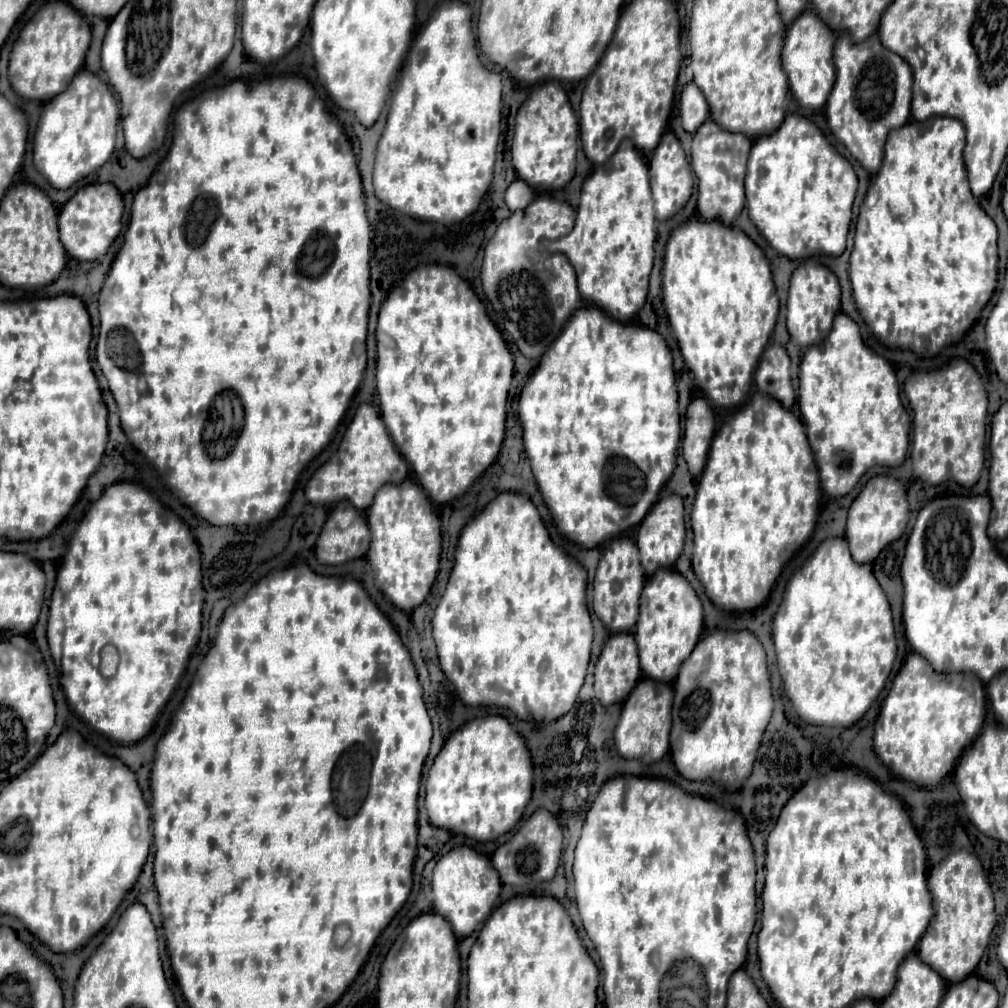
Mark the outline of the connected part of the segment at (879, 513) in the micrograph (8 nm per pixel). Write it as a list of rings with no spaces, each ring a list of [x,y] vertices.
[[[886,476],[872,478],[862,488],[862,492],[848,510],[846,540],[850,544],[852,558],[858,564],[872,564],[888,544],[896,542],[904,534],[906,524],[908,524],[908,500],[904,484],[898,480],[890,480]]]

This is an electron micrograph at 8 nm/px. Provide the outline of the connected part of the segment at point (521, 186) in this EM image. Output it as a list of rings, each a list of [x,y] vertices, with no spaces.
[[[514,180],[510,184],[510,188],[506,190],[506,204],[512,212],[518,212],[518,210],[526,210],[528,204],[534,200],[534,190],[528,188],[528,184],[524,184],[522,180]]]

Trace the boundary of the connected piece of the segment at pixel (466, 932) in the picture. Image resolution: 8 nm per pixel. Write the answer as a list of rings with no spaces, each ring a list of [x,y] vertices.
[[[468,846],[454,848],[450,854],[440,858],[434,868],[434,912],[452,924],[452,930],[458,938],[466,938],[490,916],[498,900],[500,886],[500,878],[496,876],[496,870],[486,856]]]

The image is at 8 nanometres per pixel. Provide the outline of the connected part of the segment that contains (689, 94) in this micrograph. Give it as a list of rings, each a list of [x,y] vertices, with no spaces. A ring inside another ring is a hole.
[[[688,84],[682,92],[682,106],[680,106],[682,128],[694,134],[706,120],[708,120],[708,102],[696,84]]]

